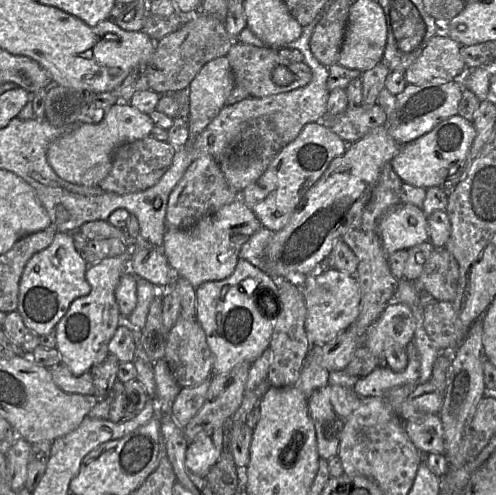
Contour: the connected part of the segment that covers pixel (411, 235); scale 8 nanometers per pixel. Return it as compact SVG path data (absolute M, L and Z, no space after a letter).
M403 202L385 213L379 222L378 232L388 256L429 241L427 217L423 210Z

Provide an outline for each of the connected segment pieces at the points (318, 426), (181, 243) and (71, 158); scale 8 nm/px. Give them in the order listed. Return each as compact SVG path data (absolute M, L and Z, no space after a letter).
M329 384L307 398L321 458L328 461L337 455L345 422L358 406L359 399L351 388Z
M237 199L204 217L188 229L166 228L162 251L172 269L197 288L208 281L219 281L230 276L239 259L242 245L261 227L255 214Z
M129 103L113 105L98 123L84 123L68 134L54 140L47 149L47 160L62 179L77 185L99 186L112 168L112 157L120 145L150 135L154 123L148 114Z

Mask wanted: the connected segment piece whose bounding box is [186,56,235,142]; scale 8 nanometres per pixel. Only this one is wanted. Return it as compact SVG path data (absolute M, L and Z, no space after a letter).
M218 57L206 63L188 86L189 142L194 140L226 105L235 86L227 57Z

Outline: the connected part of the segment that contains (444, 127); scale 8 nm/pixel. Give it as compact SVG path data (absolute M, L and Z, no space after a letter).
M456 114L443 120L426 134L403 145L391 160L391 165L404 183L424 189L443 187L467 158L475 137L476 128L473 122Z

